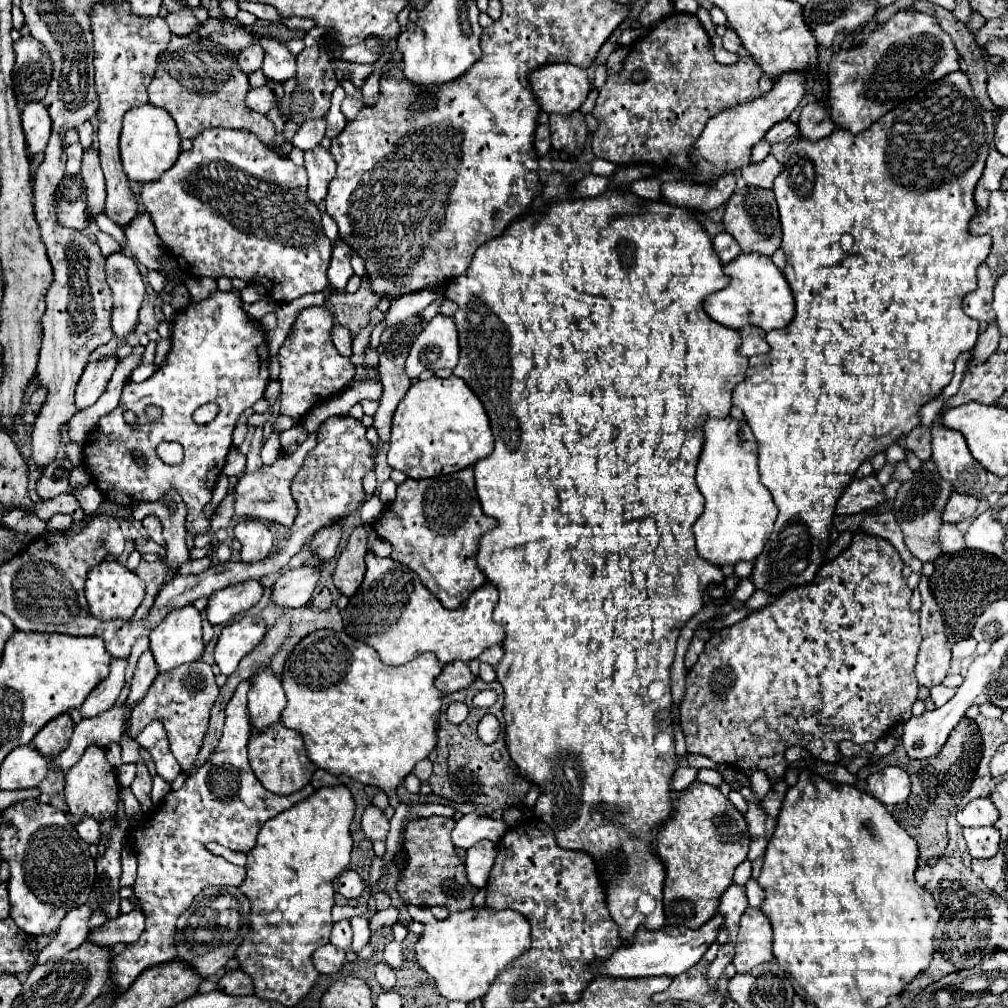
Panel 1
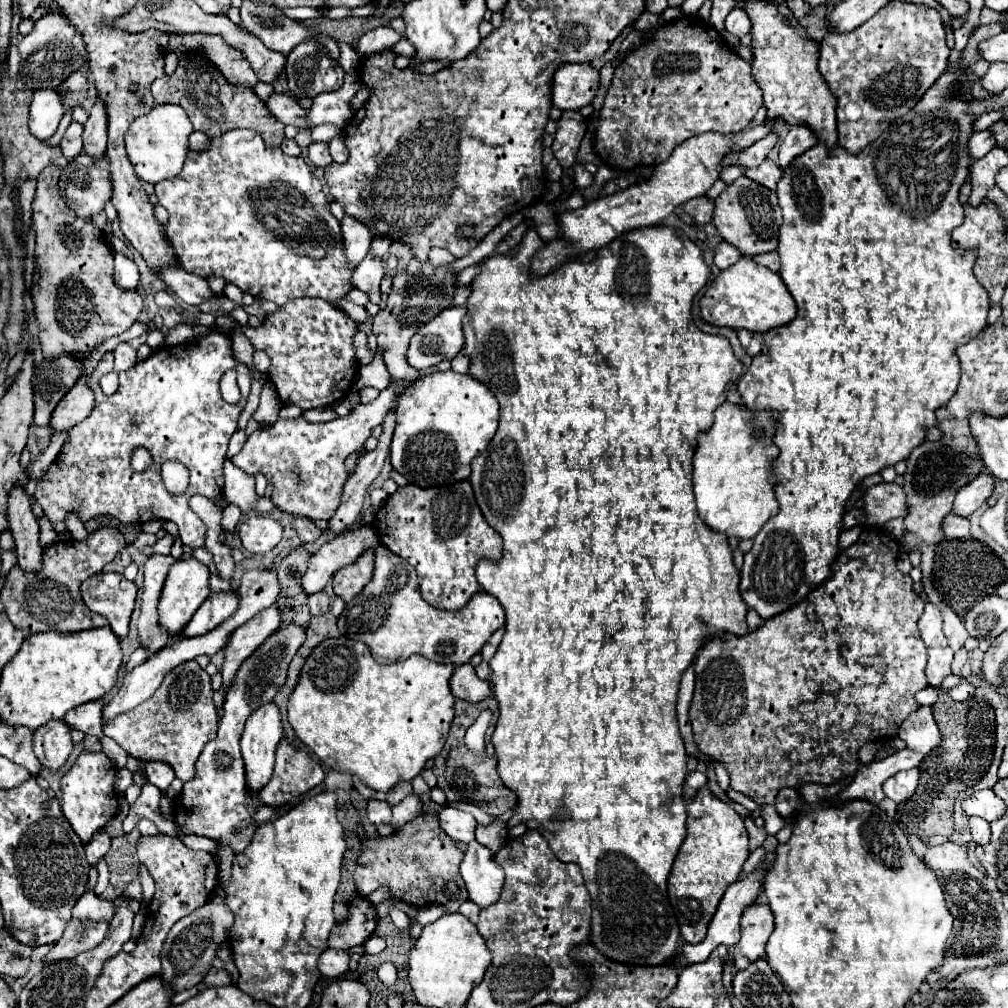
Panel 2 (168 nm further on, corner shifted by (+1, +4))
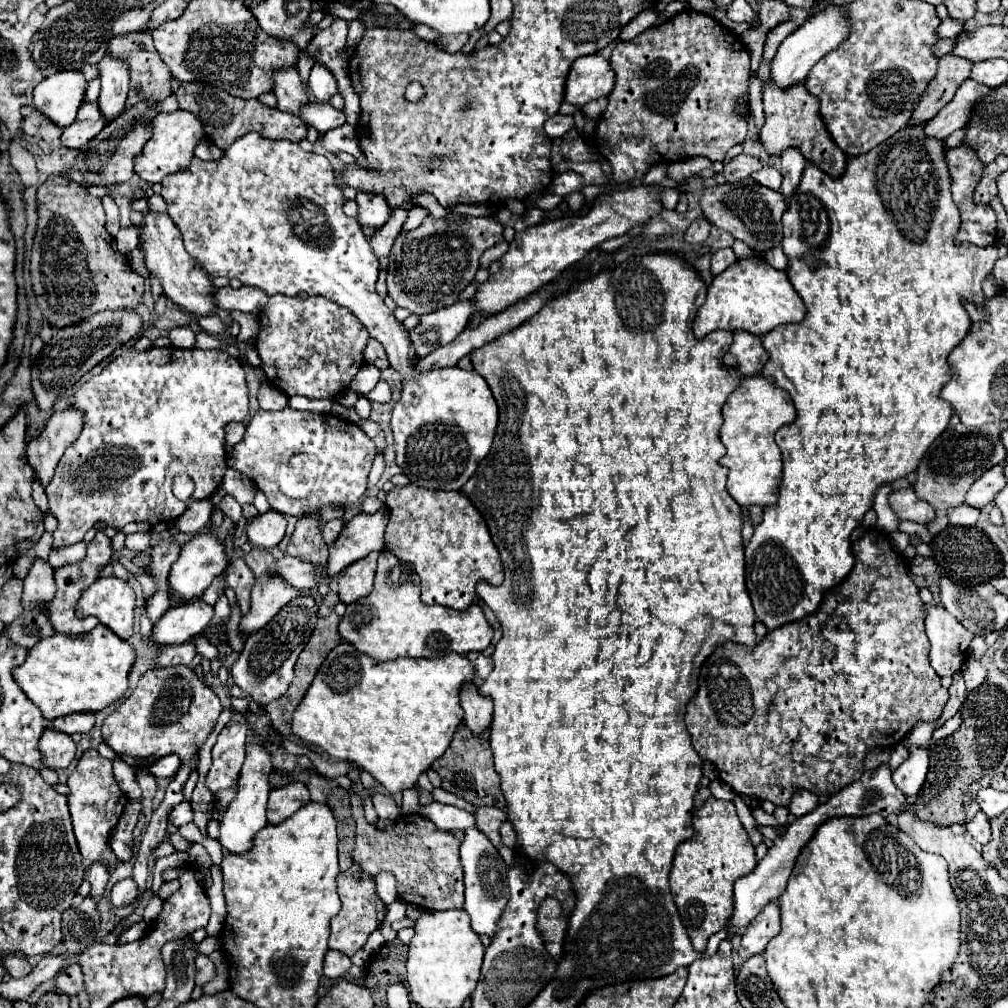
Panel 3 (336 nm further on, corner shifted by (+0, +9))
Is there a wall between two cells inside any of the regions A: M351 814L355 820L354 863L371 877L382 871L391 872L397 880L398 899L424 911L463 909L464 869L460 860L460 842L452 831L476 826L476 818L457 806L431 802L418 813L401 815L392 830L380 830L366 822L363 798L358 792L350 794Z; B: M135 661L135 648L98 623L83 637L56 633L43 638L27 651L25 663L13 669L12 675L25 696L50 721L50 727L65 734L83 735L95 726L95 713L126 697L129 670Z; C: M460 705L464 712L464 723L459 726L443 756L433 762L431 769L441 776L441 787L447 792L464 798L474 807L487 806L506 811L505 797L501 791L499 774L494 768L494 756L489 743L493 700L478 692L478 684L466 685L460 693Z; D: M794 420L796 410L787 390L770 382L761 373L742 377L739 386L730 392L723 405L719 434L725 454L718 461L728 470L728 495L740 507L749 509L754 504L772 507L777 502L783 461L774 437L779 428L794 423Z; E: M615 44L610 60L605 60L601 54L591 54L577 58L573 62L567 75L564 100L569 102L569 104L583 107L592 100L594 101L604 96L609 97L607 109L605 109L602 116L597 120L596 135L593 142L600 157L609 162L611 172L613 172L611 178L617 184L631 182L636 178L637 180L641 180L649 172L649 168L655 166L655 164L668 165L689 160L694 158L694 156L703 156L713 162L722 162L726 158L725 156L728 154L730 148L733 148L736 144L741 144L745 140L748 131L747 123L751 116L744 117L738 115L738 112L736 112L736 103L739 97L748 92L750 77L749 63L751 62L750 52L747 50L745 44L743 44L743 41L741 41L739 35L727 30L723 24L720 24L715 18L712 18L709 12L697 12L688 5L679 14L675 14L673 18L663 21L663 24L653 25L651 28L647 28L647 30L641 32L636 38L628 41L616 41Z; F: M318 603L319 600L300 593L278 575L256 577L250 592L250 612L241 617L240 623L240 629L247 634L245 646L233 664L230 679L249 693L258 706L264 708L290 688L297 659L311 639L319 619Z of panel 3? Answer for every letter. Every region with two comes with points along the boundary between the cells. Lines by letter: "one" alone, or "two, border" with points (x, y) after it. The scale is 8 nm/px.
A: two, border (417, 813), (429, 819), (440, 829), (451, 832)
B: two, border (94, 713), (69, 713), (55, 717), (50, 721)
C: two, border (464, 722), (474, 734), (482, 734), (487, 731)
D: one
E: two, border (610, 60), (615, 81), (608, 96)
F: two, border (300, 593), (289, 600), (260, 628), (247, 634)

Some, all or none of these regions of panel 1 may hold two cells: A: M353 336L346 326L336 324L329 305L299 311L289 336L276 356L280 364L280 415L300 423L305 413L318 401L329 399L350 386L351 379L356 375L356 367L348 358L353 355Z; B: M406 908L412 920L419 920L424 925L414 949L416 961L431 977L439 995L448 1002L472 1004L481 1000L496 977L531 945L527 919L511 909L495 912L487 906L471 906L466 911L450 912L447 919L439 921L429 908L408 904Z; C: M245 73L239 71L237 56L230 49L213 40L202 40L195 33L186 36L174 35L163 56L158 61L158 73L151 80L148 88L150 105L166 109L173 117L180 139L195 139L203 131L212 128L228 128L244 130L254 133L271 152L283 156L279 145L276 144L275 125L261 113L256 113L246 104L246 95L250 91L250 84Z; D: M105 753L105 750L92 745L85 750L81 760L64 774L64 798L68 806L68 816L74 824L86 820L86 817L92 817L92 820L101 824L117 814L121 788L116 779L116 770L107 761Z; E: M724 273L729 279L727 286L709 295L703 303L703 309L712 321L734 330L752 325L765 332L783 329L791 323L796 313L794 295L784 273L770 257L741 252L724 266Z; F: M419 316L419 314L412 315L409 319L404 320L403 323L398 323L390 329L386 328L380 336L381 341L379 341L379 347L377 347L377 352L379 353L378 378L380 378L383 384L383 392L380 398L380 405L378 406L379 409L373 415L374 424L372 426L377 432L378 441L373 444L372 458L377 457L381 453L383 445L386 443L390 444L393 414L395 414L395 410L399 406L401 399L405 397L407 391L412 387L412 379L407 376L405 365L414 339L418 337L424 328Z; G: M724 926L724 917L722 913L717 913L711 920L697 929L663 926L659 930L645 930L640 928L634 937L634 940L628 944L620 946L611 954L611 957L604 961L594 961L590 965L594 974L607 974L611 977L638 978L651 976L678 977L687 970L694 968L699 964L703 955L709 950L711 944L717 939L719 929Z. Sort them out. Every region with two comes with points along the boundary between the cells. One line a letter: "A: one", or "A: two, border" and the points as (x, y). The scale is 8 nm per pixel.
A: two, border (336, 324), (330, 331), (330, 336), (334, 347), (347, 357)
B: one
C: one
D: one
E: one
F: one
G: one

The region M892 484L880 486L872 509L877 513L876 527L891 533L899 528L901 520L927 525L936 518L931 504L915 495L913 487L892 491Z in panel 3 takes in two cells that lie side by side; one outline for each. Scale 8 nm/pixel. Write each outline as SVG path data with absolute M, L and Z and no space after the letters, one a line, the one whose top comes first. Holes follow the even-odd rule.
M892 484L880 486L875 495L875 503L872 506L872 509L877 513L876 527L888 533L896 531L899 528L899 522L901 522L889 505L888 499L890 492L892 492L891 486Z
M913 487L890 492L888 501L900 520L927 525L936 518L935 509L931 504L919 499Z

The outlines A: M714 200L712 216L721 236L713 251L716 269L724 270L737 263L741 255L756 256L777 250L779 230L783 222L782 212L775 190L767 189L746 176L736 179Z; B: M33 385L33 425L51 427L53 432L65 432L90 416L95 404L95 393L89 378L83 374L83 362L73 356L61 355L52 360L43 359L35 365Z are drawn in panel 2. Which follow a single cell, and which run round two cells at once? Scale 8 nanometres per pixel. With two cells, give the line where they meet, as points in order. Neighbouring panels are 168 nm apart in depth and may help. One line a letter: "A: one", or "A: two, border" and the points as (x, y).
A: two, border (721, 240), (727, 240), (742, 254)
B: two, border (83, 374), (63, 395), (53, 409), (50, 417), (50, 426)

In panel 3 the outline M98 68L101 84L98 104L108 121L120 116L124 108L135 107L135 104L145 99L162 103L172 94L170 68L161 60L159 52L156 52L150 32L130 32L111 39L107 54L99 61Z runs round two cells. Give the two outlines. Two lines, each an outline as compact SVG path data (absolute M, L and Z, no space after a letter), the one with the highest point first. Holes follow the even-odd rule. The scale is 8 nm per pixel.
M130 32L130 34L117 36L115 39L110 40L107 53L110 56L126 60L128 63L130 88L125 104L126 108L135 107L135 104L145 99L152 99L154 103L162 103L165 98L172 94L170 68L161 60L159 52L156 52L150 32Z
M109 53L99 61L99 79L101 84L98 98L99 108L108 121L120 116L126 108L130 88L130 71L126 60Z

